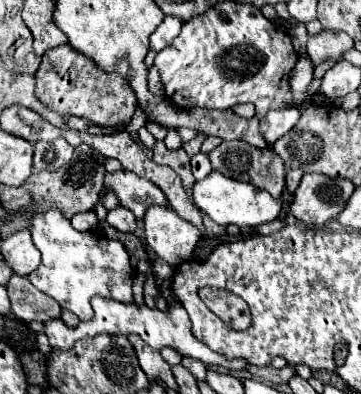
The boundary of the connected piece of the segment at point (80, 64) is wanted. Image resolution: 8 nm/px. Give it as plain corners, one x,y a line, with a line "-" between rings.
70,44
50,48
42,56
42,64
36,72
36,96
44,106
64,118
82,116
100,126
128,124
138,106
134,90
130,90
130,86
126,86
118,74
102,74
102,70
98,70
90,58
78,54

